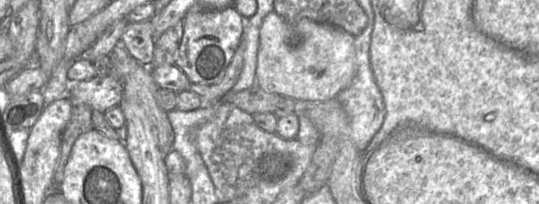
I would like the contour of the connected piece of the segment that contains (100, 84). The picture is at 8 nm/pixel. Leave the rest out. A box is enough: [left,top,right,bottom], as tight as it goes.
[68,76,123,112]

